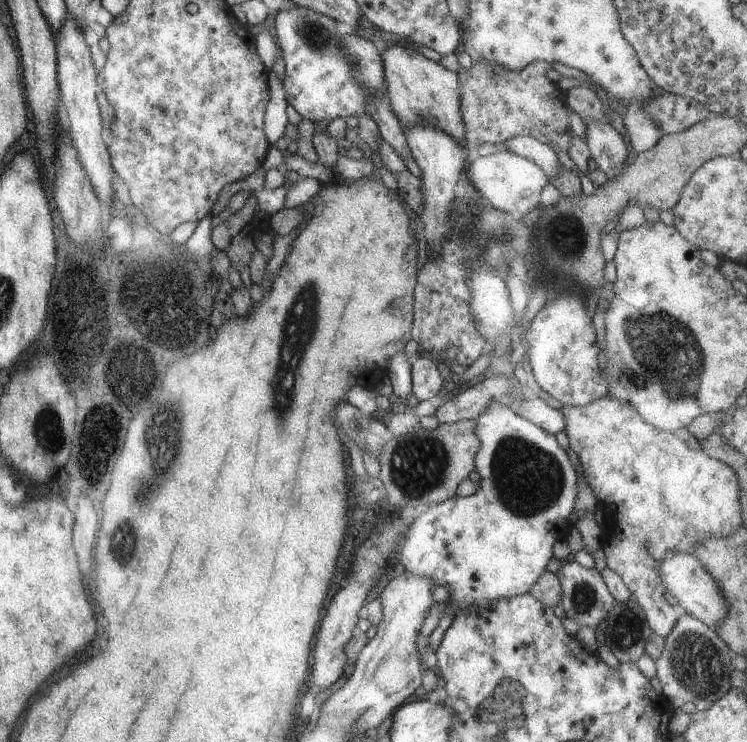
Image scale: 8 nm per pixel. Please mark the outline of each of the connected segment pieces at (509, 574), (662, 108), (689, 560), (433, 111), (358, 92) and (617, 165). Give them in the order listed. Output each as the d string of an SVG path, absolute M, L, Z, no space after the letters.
M498 401L489 402L489 405L479 414L476 419L477 425L475 433L481 442L480 450L475 456L475 470L480 474L480 488L469 497L461 497L439 502L432 505L426 512L419 514L408 526L406 540L399 550L399 558L406 571L418 576L430 577L437 585L444 585L452 590L451 597L445 602L444 613L453 602L453 614L455 615L464 607L477 606L485 609L491 602L499 601L502 597L511 597L512 595L521 595L528 593L534 586L534 583L540 578L540 575L546 571L546 565L552 558L552 546L556 540L568 536L572 524L568 516L577 508L577 472L575 466L571 463L566 450L558 443L556 435L536 426L533 422L518 416L510 407L505 407Z
M674 93L654 96L642 108L664 135L685 131L710 116L710 110L703 104Z
M680 551L669 553L660 563L658 572L667 592L670 592L678 600L678 608L681 612L686 612L701 620L710 628L716 629L718 625L722 624L729 613L727 600L715 578L712 578L712 575L705 569L697 556Z
M390 46L383 50L381 57L388 100L403 126L430 123L445 130L459 142L459 145L466 147L458 75L440 62L432 61L417 50L412 51L404 46Z
M296 6L296 8L288 11L278 11L275 16L275 28L277 32L276 41L281 48L285 62L286 72L283 85L287 103L290 106L293 106L303 118L308 118L315 124L320 120L330 123L336 118L357 117L362 112L367 114L365 96L368 93L357 83L357 80L352 78L351 66L339 49L340 35L350 32L350 26L312 9Z
M594 119L584 120L588 131L586 141L598 168L613 179L624 168L624 160L628 156L628 146L624 143L624 137L618 133L611 124L596 121Z

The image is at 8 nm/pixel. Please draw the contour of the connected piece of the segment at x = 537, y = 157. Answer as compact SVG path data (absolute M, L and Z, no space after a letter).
M524 135L515 136L505 144L510 152L535 162L545 172L547 181L560 174L562 164L550 145Z

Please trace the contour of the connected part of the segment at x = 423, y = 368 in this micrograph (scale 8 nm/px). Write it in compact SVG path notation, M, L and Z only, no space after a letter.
M418 356L412 363L411 381L413 394L420 401L430 400L433 396L440 395L444 389L444 379L438 371L436 360Z

